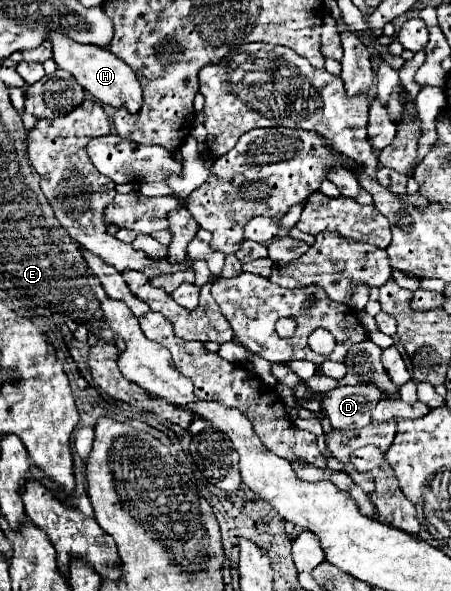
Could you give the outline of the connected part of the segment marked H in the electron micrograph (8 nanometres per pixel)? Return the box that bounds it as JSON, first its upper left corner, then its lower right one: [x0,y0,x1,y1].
[48,31,142,113]

